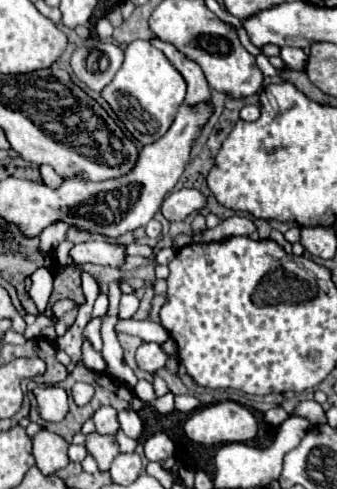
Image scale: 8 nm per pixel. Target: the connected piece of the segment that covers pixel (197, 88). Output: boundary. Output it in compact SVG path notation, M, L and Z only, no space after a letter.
M159 38L151 40L151 44L155 48L159 48L167 56L167 60L179 70L179 74L185 78L185 82L187 82L187 96L183 100L183 106L197 106L201 102L209 102L211 100L209 98L209 94L211 94L209 84L207 84L201 68L195 62L187 60L179 50L175 50L173 44L167 44L167 42L159 40Z

